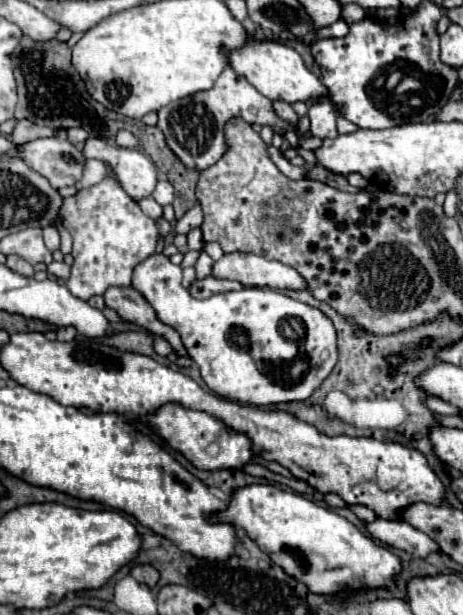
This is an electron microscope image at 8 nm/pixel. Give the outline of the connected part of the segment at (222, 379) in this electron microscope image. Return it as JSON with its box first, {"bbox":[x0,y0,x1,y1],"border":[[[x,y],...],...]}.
{"bbox":[130,253,338,405],"border":[[[152,253],[148,259],[136,265],[130,285],[156,309],[158,317],[164,323],[168,323],[180,333],[188,355],[200,367],[202,379],[220,397],[248,405],[304,401],[322,385],[322,381],[334,369],[338,359],[336,329],[320,309],[300,303],[284,295],[281,290],[260,287],[244,287],[242,291],[216,293],[210,299],[194,299],[180,281],[180,265],[174,265],[162,253]]]}

